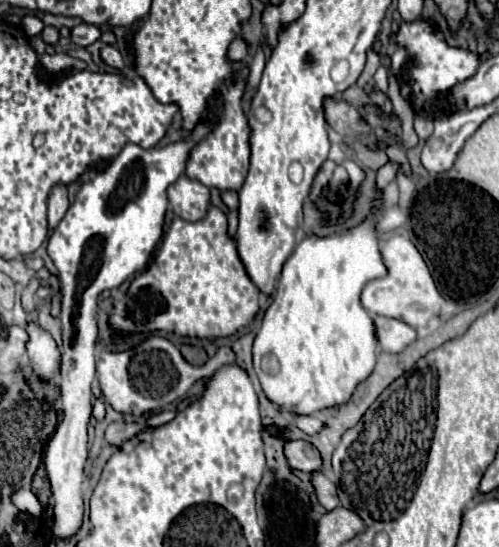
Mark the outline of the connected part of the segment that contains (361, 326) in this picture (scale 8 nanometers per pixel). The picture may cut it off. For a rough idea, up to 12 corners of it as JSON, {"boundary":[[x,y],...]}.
{"boundary":[[382,207],[286,259],[254,371],[288,413],[342,405],[376,363],[360,305],[388,273]]}

